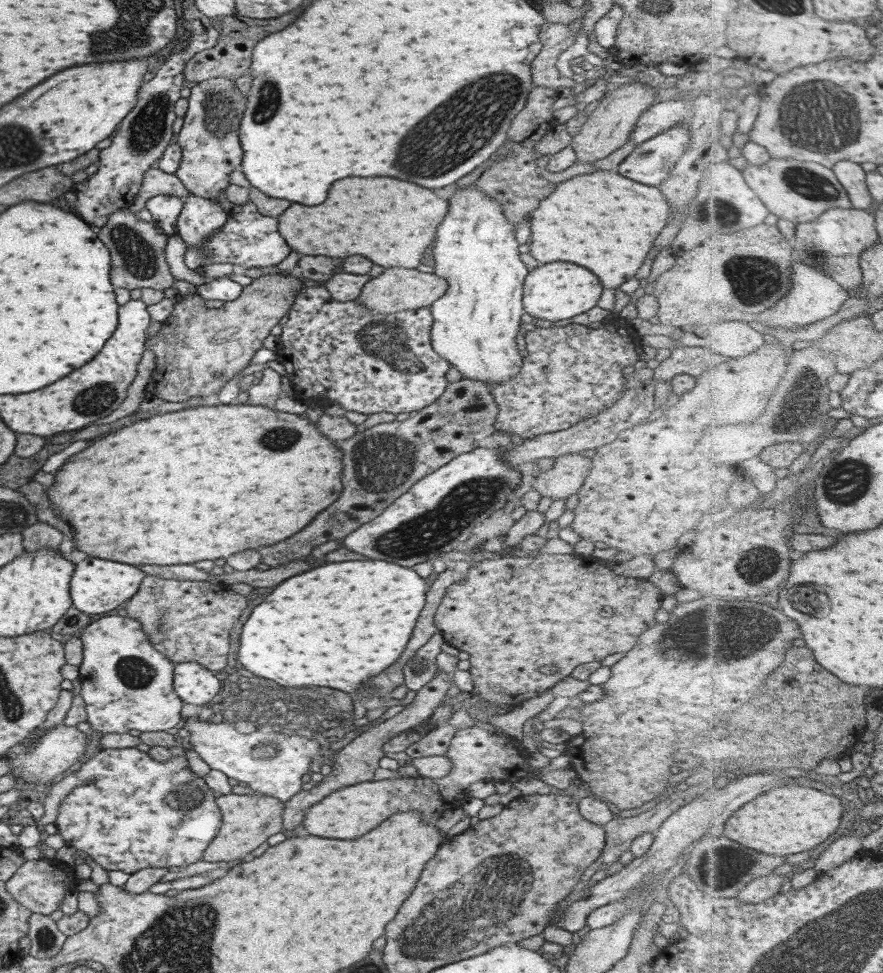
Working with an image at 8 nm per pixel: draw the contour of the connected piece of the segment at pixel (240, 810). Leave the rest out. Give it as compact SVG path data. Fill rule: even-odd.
M256 791L243 795L215 794L215 802L220 811L222 822L215 838L207 844L207 848L203 851L201 860L205 860L205 862L221 862L222 860L227 863L236 863L245 854L249 854L259 844L265 842L267 838L277 834L279 828L282 827L281 816L284 803L273 796L265 796L265 794L259 794Z

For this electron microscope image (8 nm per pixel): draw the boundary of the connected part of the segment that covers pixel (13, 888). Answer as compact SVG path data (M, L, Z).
M39 858L25 861L7 880L5 890L21 906L35 914L49 915L59 909L65 892L75 892L73 869L56 859Z

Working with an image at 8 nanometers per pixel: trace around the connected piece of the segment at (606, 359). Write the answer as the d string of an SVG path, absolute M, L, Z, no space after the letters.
M611 316L604 320L605 326L587 328L585 325L569 323L558 328L536 328L533 332L524 335L527 356L519 364L519 372L511 376L511 380L491 384L490 390L493 400L497 403L497 416L491 424L503 434L513 433L521 440L531 439L540 434L547 434L565 430L573 426L583 416L599 414L607 409L625 392L625 378L623 368L631 366L638 360L637 349L641 341L623 317Z

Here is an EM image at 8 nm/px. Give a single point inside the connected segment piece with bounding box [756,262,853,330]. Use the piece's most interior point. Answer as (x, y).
(814, 295)

